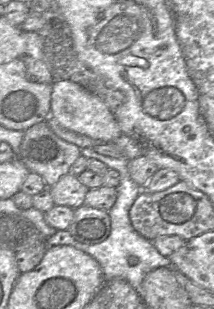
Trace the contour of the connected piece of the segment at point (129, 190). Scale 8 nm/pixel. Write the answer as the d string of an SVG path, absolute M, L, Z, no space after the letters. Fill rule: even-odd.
M121 134L114 142L125 151L125 158L112 158L104 156L92 148L81 149L81 156L89 159L96 159L103 162L108 168L117 170L120 174L120 183L116 187L117 199L115 204L108 211L110 217L110 234L101 243L90 245L77 241L68 230L57 230L55 234L46 239L48 247L57 245L73 246L93 257L103 271L105 280L122 279L127 281L134 289L140 291L140 286L146 274L159 267L169 267L171 261L168 257L161 255L151 241L142 237L132 226L129 218L129 210L135 199L141 193L142 188L130 177L128 162L131 159L143 155L140 146L129 136Z

